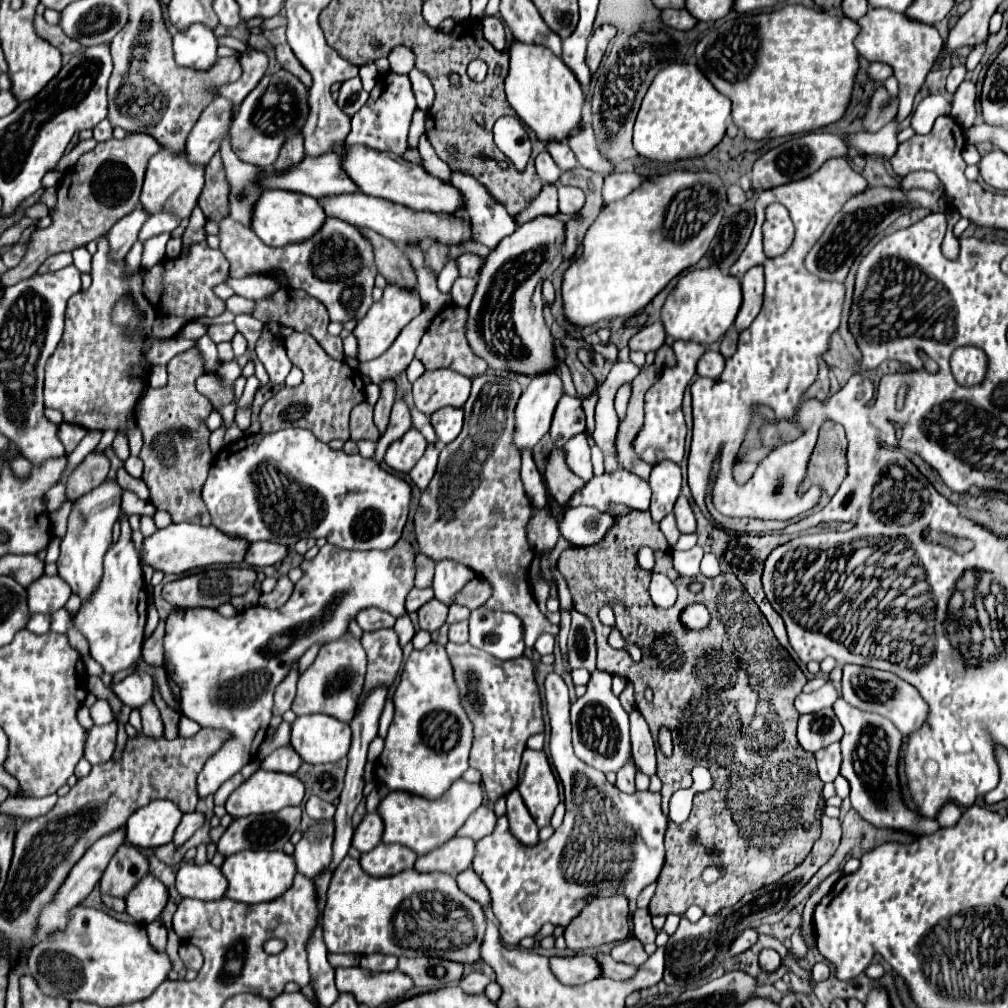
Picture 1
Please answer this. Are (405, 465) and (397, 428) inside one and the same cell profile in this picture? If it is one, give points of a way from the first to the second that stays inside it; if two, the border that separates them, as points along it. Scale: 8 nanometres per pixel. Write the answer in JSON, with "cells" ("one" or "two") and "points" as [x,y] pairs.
{"cells":"two","points":[[384,460],[389,444],[404,436],[405,432],[408,432],[409,428],[412,427]]}

